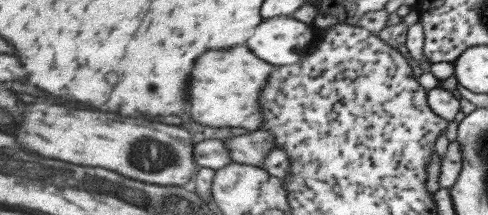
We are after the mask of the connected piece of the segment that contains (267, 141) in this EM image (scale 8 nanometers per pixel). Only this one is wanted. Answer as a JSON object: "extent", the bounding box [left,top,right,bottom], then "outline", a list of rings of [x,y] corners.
{"extent":[224,129,276,166],"outline":[[[258,129],[246,132],[245,135],[224,138],[224,145],[228,149],[228,157],[234,163],[262,166],[264,156],[270,150],[276,150],[271,132]]]}

